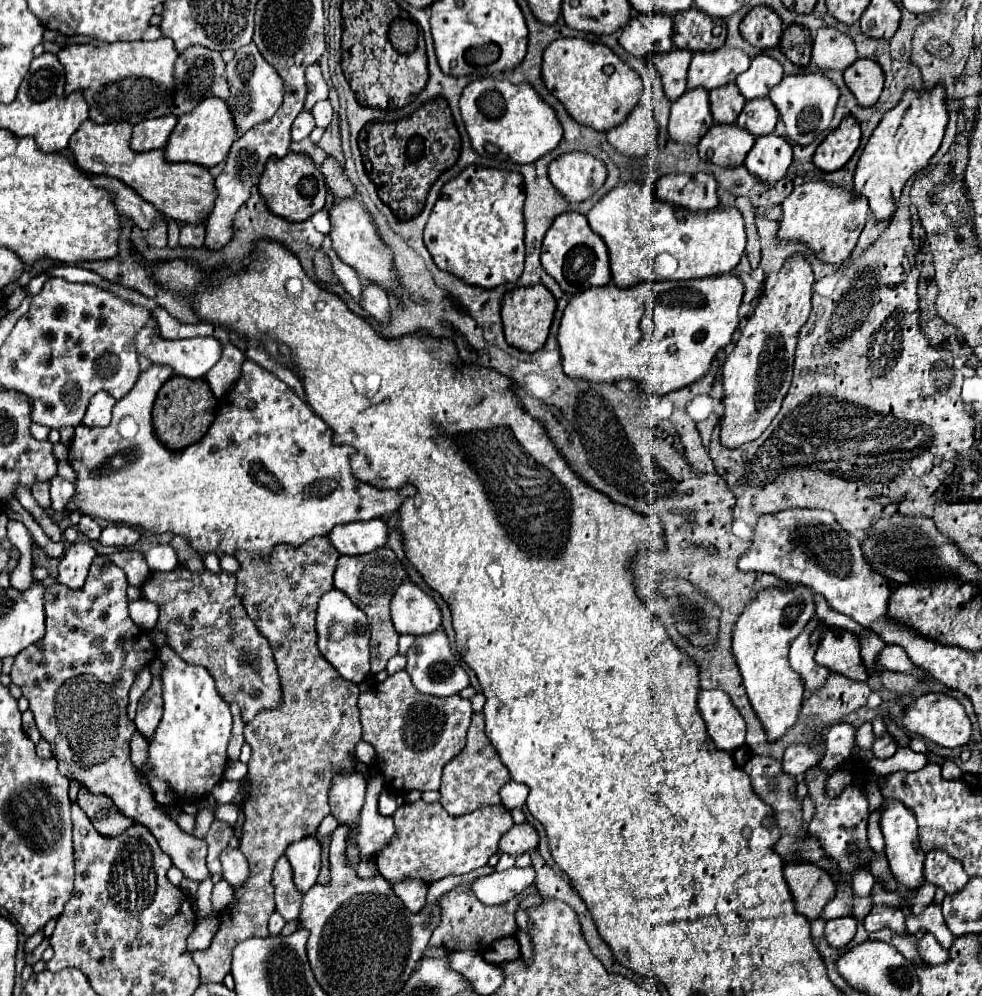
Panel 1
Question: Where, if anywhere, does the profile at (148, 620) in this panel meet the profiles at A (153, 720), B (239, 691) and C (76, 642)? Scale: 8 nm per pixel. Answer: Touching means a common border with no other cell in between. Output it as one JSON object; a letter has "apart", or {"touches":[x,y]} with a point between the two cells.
{"A":"apart","B":{"touches":[157,609]},"C":{"touches":[134,621]}}

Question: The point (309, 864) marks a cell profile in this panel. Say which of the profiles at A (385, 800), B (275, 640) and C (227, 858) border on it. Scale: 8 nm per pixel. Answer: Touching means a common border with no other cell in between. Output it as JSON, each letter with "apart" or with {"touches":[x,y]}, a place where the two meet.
{"A":"apart","B":{"touches":[296,841]},"C":"apart"}

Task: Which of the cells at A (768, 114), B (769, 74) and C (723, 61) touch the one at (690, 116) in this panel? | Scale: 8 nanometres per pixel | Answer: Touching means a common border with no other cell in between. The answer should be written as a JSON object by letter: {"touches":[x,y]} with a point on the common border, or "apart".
{"A":"apart","B":"apart","C":{"touches":[699,86]}}

